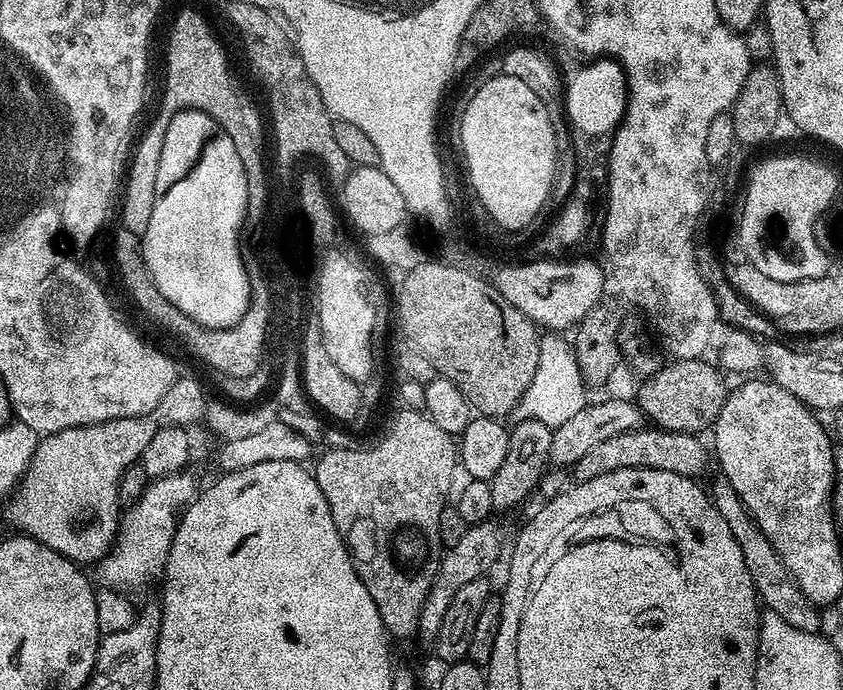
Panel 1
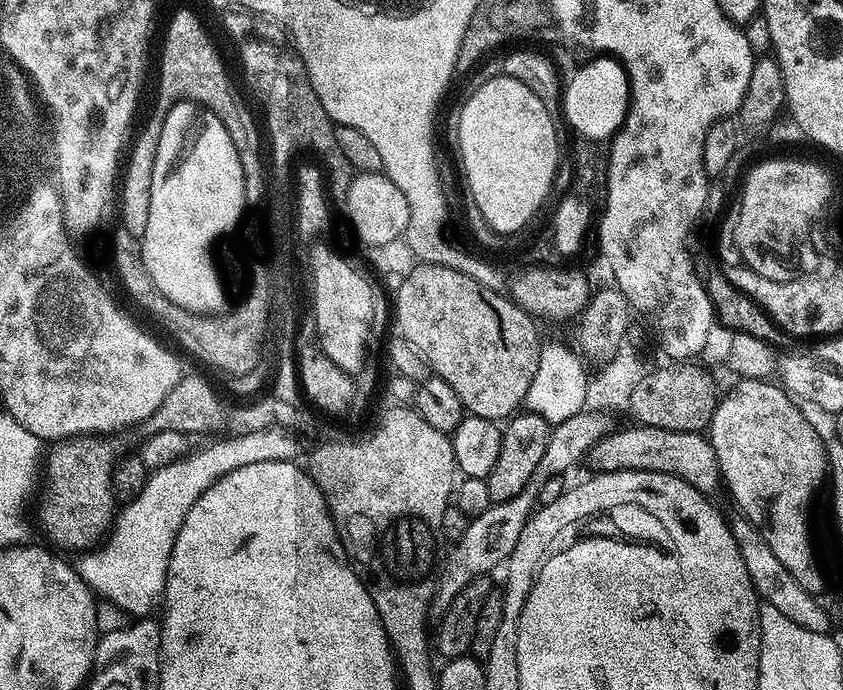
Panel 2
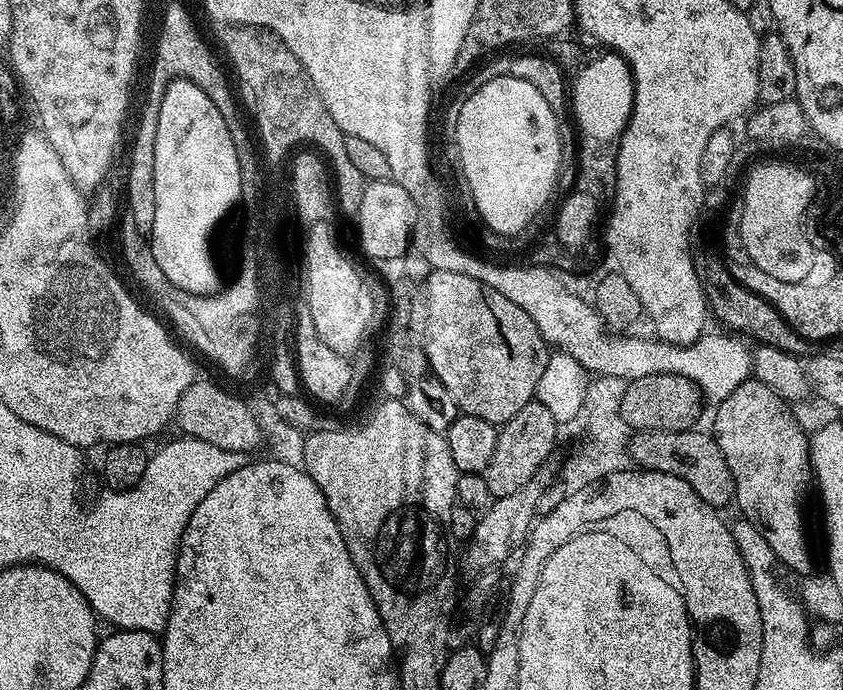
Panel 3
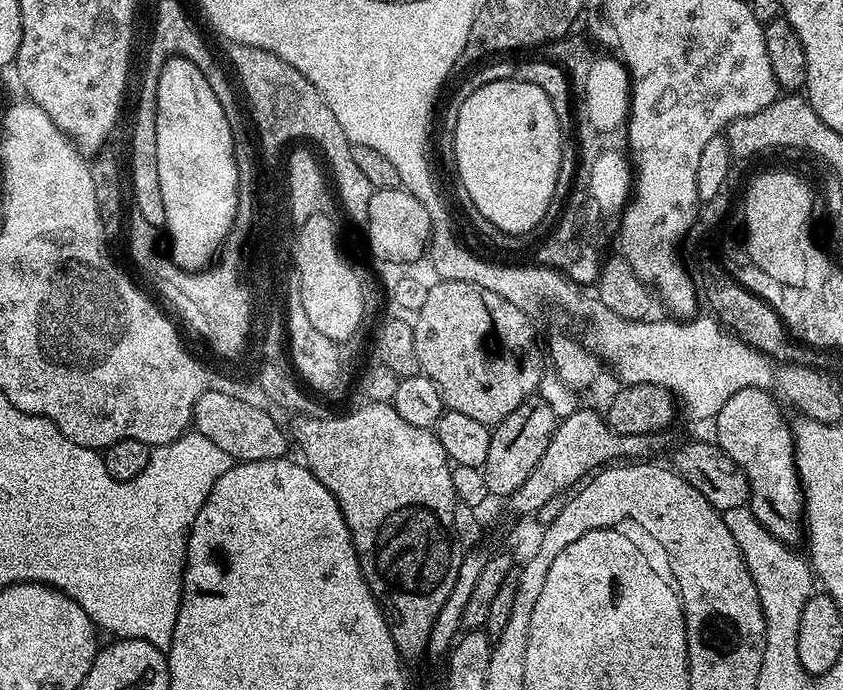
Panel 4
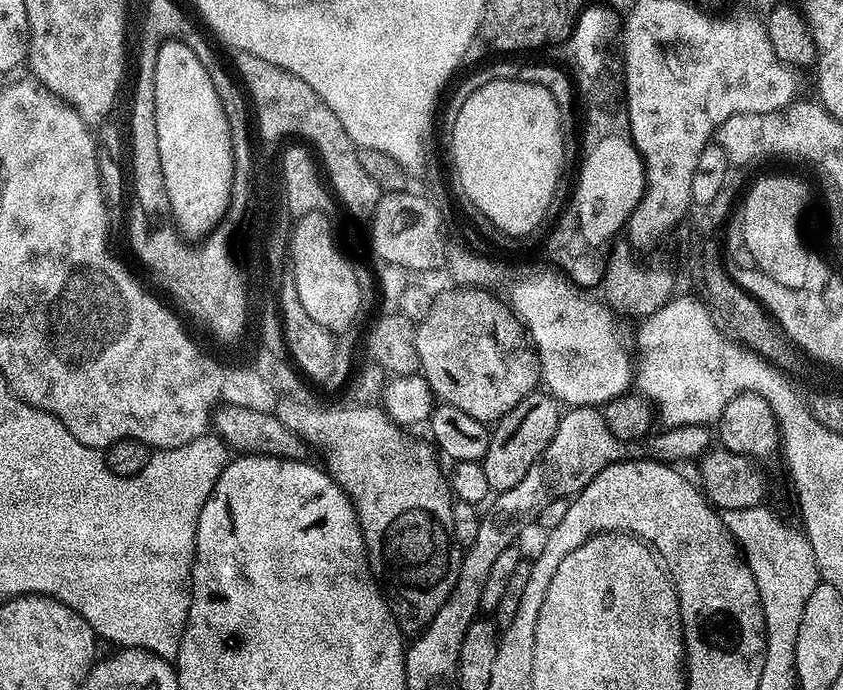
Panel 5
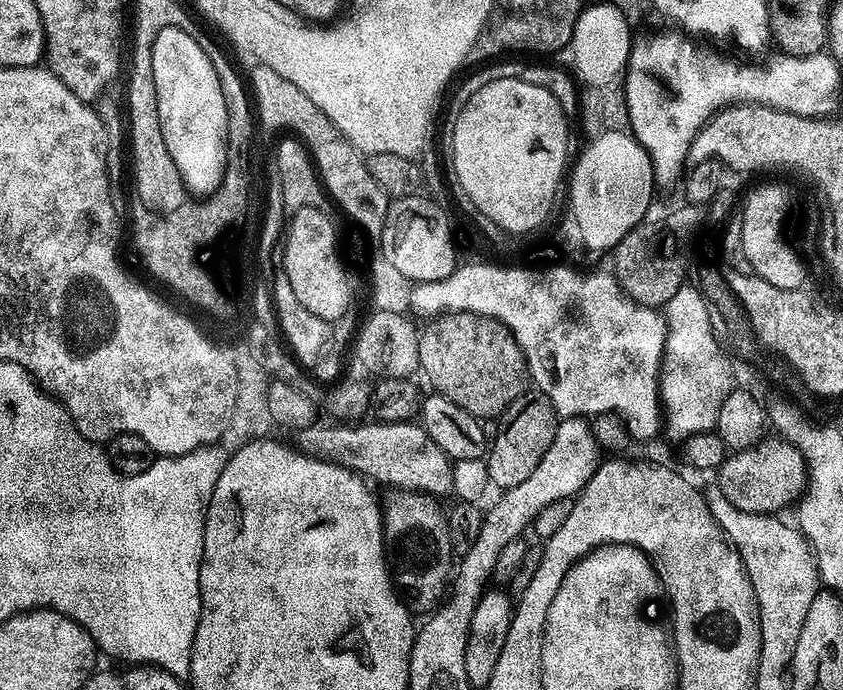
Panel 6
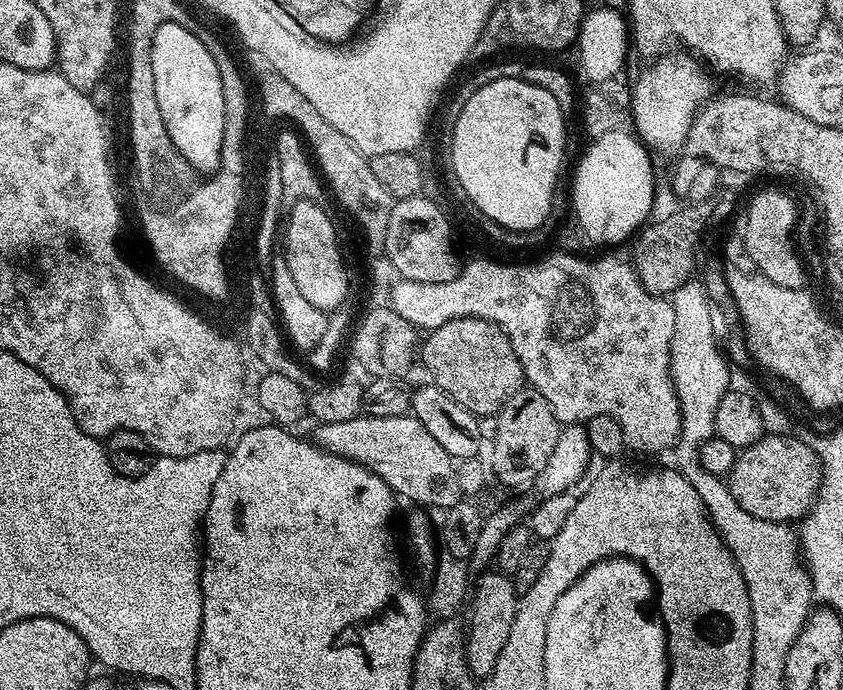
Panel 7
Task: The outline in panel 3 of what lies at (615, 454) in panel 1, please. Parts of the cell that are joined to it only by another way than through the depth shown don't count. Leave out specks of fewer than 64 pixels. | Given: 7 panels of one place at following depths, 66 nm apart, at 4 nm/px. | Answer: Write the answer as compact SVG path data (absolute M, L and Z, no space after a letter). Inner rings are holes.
M701 430L687 432L636 432L631 437L628 454L633 465L646 472L661 472L674 478L682 478L714 509L723 509L723 504L731 505L736 494L736 483L726 466L726 458L716 444L715 435L708 436Z

